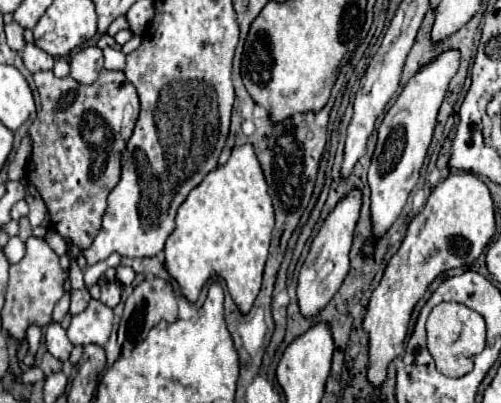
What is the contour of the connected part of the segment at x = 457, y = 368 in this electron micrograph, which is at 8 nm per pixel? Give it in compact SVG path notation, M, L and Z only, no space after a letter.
M439 304L433 308L427 320L427 344L433 360L437 362L437 370L445 376L459 378L473 368L473 356L481 354L485 348L485 322L479 312L461 308L461 306L445 306Z

